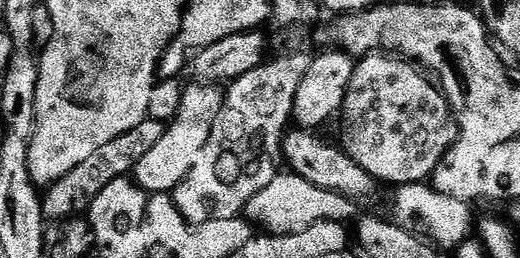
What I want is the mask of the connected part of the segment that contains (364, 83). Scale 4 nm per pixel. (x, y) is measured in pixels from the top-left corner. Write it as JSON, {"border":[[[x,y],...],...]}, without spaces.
{"border":[[[393,53],[365,55],[353,66],[340,112],[342,150],[379,184],[426,183],[460,135],[445,95],[411,60]]]}

